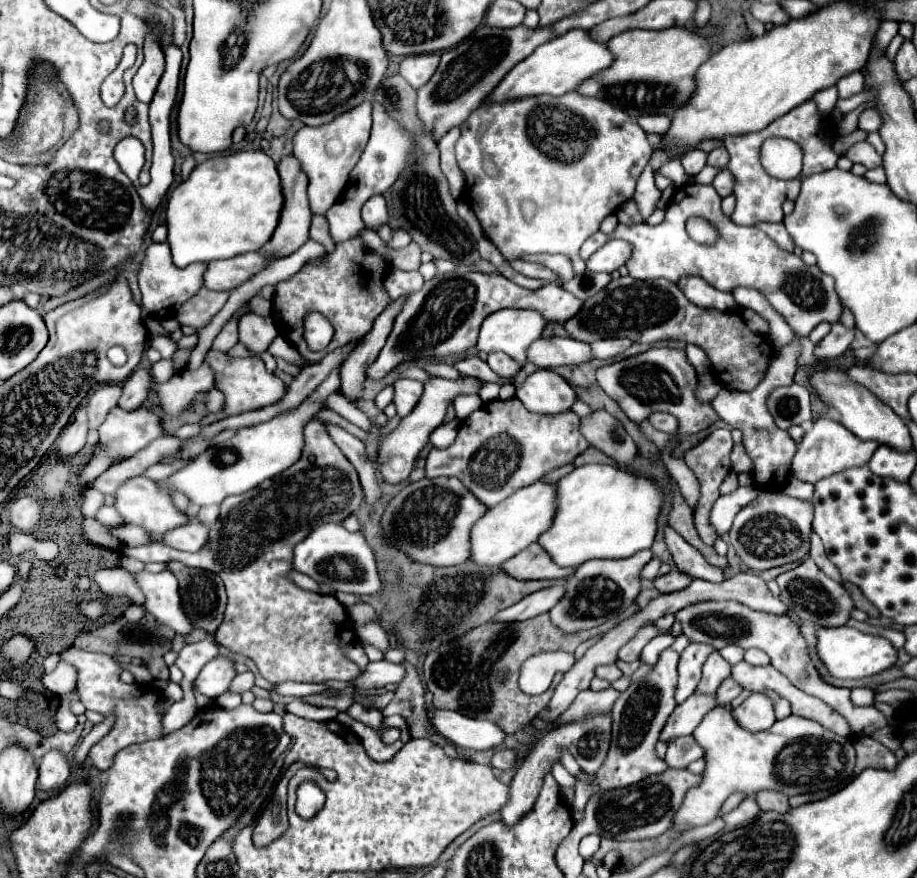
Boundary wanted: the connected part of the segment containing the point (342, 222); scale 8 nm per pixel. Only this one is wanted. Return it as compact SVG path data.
M373 103L371 139L369 139L359 163L353 167L349 183L347 183L341 199L335 203L335 207L331 207L325 213L325 217L329 221L329 231L331 231L331 237L335 243L355 237L365 227L365 223L361 219L363 203L369 197L387 191L391 187L391 183L397 181L397 175L407 165L407 155L411 155L411 151L415 151L415 139L411 139L411 135L407 135L407 131L403 131L399 127L399 123L395 123L395 119L391 119L387 115L387 111L383 111L383 107L379 107L379 103Z

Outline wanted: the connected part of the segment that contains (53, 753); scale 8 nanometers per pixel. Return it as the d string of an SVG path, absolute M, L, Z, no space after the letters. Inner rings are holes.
M51 749L49 753L45 753L45 757L39 763L37 789L43 789L43 791L61 789L69 777L69 771L71 771L69 759L61 751Z

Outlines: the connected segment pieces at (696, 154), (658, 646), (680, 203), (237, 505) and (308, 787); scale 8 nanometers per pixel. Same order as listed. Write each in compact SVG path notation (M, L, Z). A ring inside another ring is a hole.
M699 149L687 151L687 155L681 157L681 163L683 163L687 175L695 177L707 165L707 153L705 151L699 151Z
M670 634L658 635L654 637L642 650L640 660L642 663L654 666L659 658L660 653L670 647L675 637Z
M683 185L669 201L661 225L619 225L611 237L625 239L633 245L633 255L627 261L627 269L633 279L645 281L663 277L667 281L679 283L683 277L695 275L725 293L733 293L737 287L757 289L767 297L771 307L775 307L775 311L785 317L789 327L799 337L807 337L821 321L833 323L841 319L843 305L835 295L833 279L817 265L805 265L795 253L779 249L777 243L757 227L731 223L731 219L723 215L721 197L711 185ZM691 217L703 217L719 231L715 245L699 245L687 235L685 223Z
M313 419L311 423L307 423L305 427L305 449L303 449L303 455L299 459L299 463L295 463L291 469L283 471L283 475L277 475L275 479L269 479L265 481L261 487L255 487L243 495L231 495L229 499L225 499L221 503L221 515L219 519L215 521L215 525L211 525L211 531L209 531L209 543L203 551L199 553L185 553L185 551L179 551L179 549L173 549L169 547L169 559L171 561L181 561L181 563L187 563L189 567L199 567L199 569L209 569L209 571L215 571L225 587L227 587L227 597L229 597L229 603L227 603L227 611L225 611L225 619L217 631L217 641L227 647L231 653L241 653L241 655L247 655L255 661L259 673L269 679L271 683L281 683L281 681L299 681L299 683L323 683L323 681L351 681L351 679L357 679L359 677L359 667L345 657L343 653L343 645L355 641L355 631L351 627L351 621L349 621L349 615L345 611L345 607L333 597L333 595L317 595L317 593L311 593L311 591L305 591L301 587L297 587L287 575L293 571L293 547L303 541L319 523L341 523L345 517L357 513L359 505L363 503L363 491L361 491L361 485L359 485L359 477L357 477L357 471L355 467L349 463L349 459L339 451L339 447L335 447L335 443L331 443L331 437L327 435L325 427L321 421Z
M303 781L297 789L297 805L295 811L299 811L299 815L303 815L305 819L309 819L311 813L317 813L325 803L325 795L323 791L319 791L317 783L313 781Z

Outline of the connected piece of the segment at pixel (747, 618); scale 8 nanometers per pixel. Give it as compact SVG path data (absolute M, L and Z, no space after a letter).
M707 601L707 603L697 603L697 605L689 605L685 609L681 609L679 613L675 613L675 619L679 619L683 623L683 633L697 643L709 643L715 649L723 649L725 645L739 645L743 649L761 649L769 655L771 665L781 671L797 689L805 691L807 695L813 695L821 701L825 701L829 707L835 707L835 711L843 713L843 717L849 721L853 737L863 737L863 735L871 735L873 731L887 727L887 719L885 715L871 707L857 707L851 703L849 689L843 687L833 687L829 683L825 683L815 667L815 663L809 657L809 649L807 649L807 641L799 631L799 625L791 619L791 617L775 617L775 615L767 615L767 613L759 613L755 609L743 607L741 603L731 603L731 601Z

